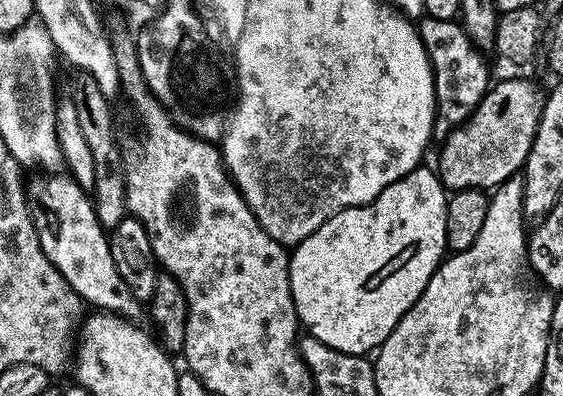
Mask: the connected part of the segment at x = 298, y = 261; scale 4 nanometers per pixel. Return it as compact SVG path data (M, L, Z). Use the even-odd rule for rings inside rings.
M418 167L411 170L406 177L399 179L395 183L391 183L381 192L371 203L366 205L352 205L350 209L341 209L335 215L331 215L331 219L327 219L320 227L311 235L307 235L307 239L303 239L292 250L289 259L289 282L291 283L291 295L293 302L297 308L297 320L302 326L307 328L308 336L319 339L319 343L323 343L327 347L331 347L335 351L343 351L344 353L360 353L362 355L372 354L380 349L381 344L387 339L387 335L391 335L391 331L399 323L399 319L403 319L403 315L410 309L416 301L423 295L423 291L427 287L427 283L431 279L431 275L437 270L443 258L446 256L446 239L447 239L447 207L449 197L447 190L440 177L432 168Z

